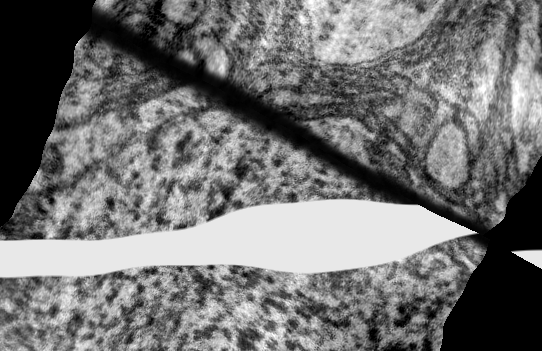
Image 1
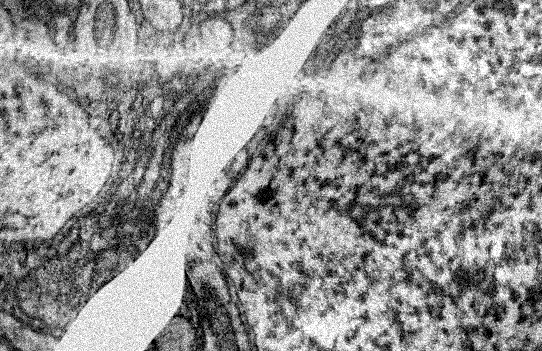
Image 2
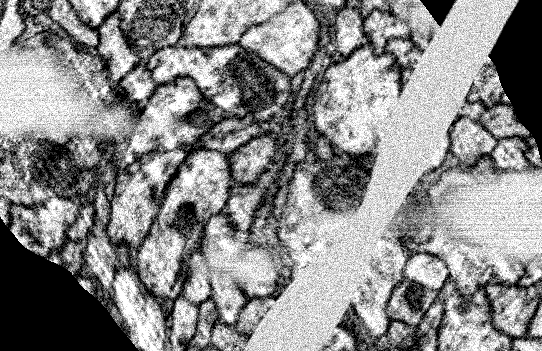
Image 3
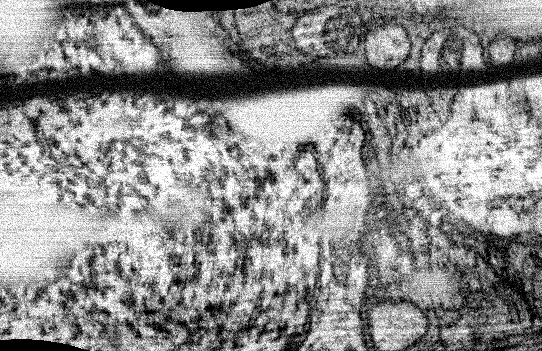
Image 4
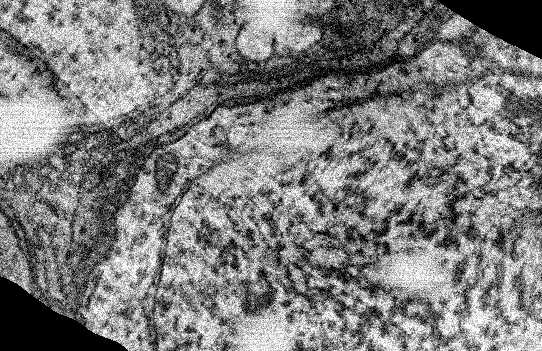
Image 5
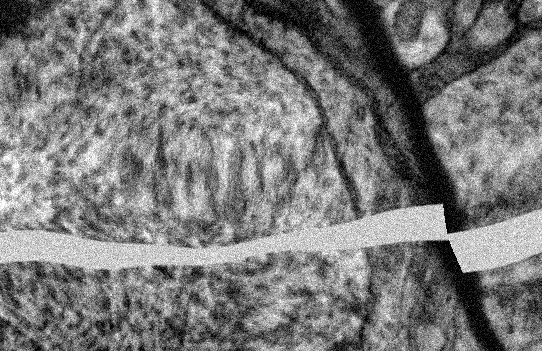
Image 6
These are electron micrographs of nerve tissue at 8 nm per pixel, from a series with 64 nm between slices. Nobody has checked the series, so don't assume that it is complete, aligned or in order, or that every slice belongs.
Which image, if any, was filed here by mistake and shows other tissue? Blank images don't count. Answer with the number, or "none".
3

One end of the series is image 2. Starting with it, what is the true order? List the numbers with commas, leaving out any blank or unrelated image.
2, 1, 4, 6, 5

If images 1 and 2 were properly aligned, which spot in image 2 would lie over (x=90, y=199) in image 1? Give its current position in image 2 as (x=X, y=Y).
(x=445, y=49)

